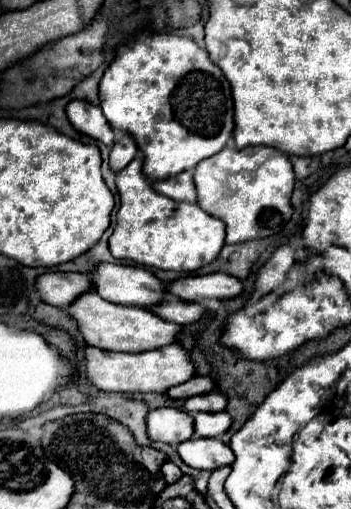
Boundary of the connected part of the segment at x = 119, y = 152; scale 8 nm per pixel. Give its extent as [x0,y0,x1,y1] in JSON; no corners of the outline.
[111,134,137,174]

